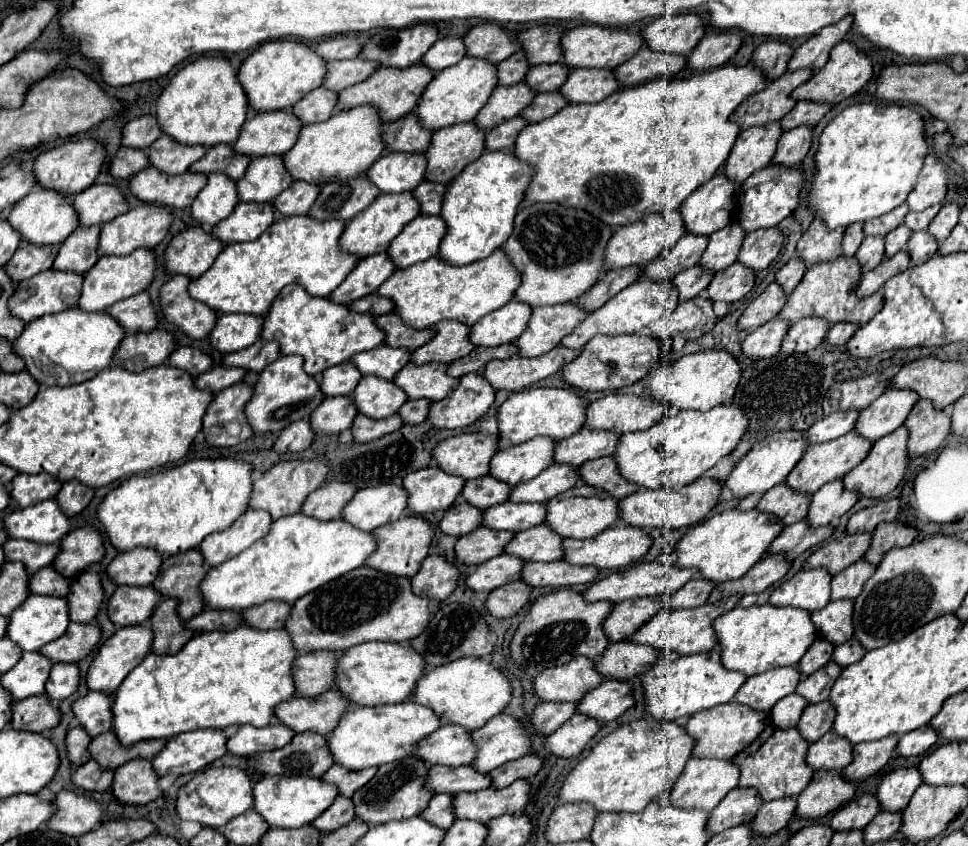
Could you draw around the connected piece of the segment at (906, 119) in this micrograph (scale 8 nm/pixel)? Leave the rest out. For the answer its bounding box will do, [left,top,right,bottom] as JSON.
[810,103,928,229]

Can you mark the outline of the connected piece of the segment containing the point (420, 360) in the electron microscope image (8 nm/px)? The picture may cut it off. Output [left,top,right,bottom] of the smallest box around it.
[412,321,472,365]

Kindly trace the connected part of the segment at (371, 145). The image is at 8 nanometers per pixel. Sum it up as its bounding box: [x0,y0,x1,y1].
[284,105,386,185]

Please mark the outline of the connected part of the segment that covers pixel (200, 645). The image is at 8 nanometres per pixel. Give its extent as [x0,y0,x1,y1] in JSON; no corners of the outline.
[114,625,298,745]

